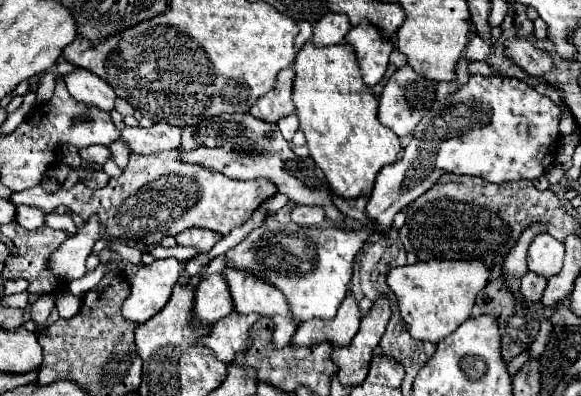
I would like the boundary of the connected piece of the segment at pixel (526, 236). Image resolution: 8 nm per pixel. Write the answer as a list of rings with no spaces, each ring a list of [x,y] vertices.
[[[537,222],[537,224],[527,226],[521,232],[517,244],[511,248],[511,252],[505,258],[505,264],[503,264],[503,276],[505,278],[521,278],[527,272],[527,248],[529,248],[529,242],[535,238],[535,234],[545,232],[545,230],[547,230],[547,226]]]

